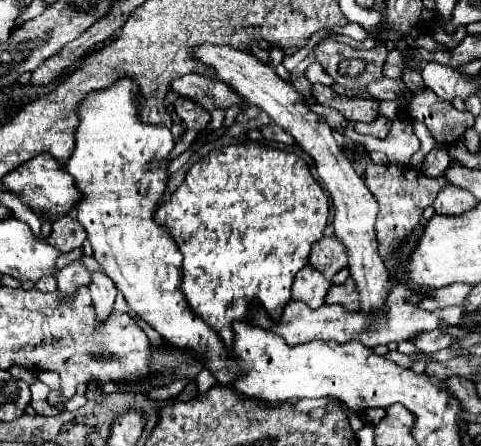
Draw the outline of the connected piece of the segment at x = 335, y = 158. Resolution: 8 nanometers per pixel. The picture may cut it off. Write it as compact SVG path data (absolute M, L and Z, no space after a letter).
M205 43L205 45L193 47L191 57L201 61L203 65L211 67L215 71L215 75L225 85L229 85L235 93L245 97L247 103L265 111L273 119L275 125L283 127L289 135L293 135L293 139L313 157L317 175L333 199L335 235L347 247L349 271L351 271L351 277L355 279L357 291L361 295L361 309L367 313L367 311L377 311L377 309L385 307L385 297L389 295L391 285L389 285L389 273L385 269L385 263L381 261L381 257L377 253L377 239L375 239L375 229L373 229L375 217L377 217L377 201L375 201L373 193L367 189L365 181L353 169L353 163L347 159L347 155L335 143L329 123L323 117L319 117L315 111L309 109L303 95L289 81L283 81L275 73L275 69L261 63L249 51L241 51L231 45L207 45Z

